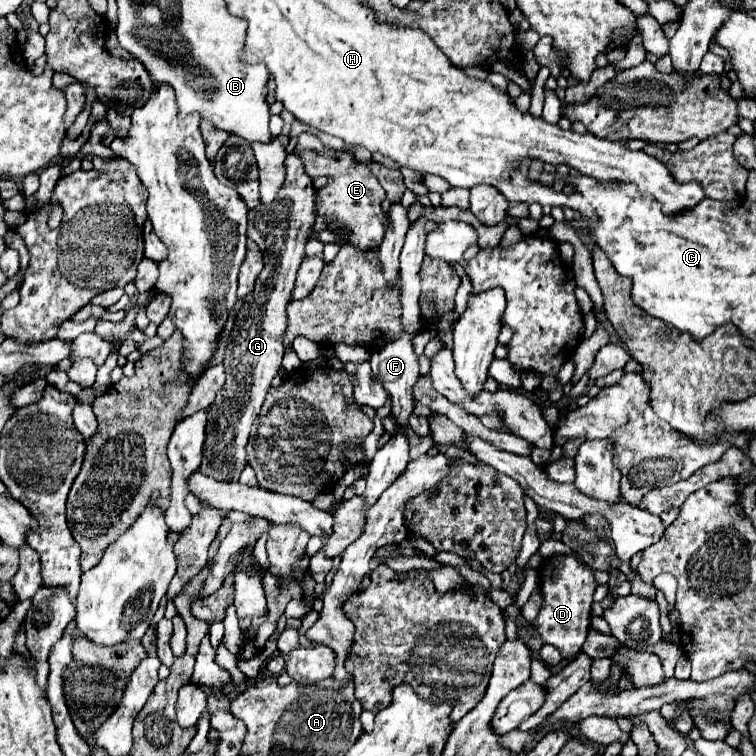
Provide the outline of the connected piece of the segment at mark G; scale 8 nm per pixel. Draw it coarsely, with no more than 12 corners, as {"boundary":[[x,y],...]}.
{"boundary":[[286,157],[276,199],[248,213],[264,269],[244,297],[206,411],[200,471],[238,481],[282,365],[316,191]]}

